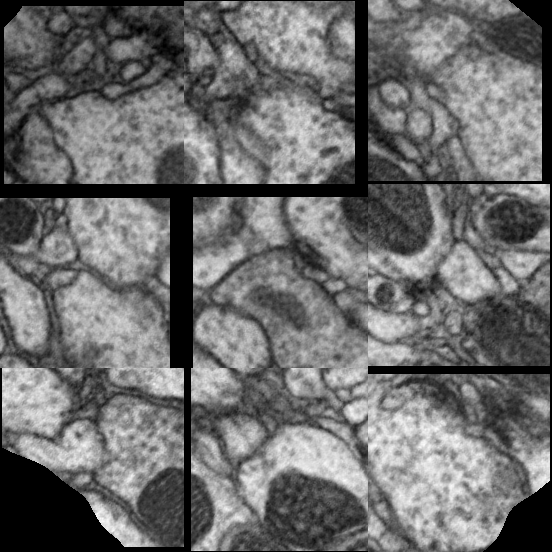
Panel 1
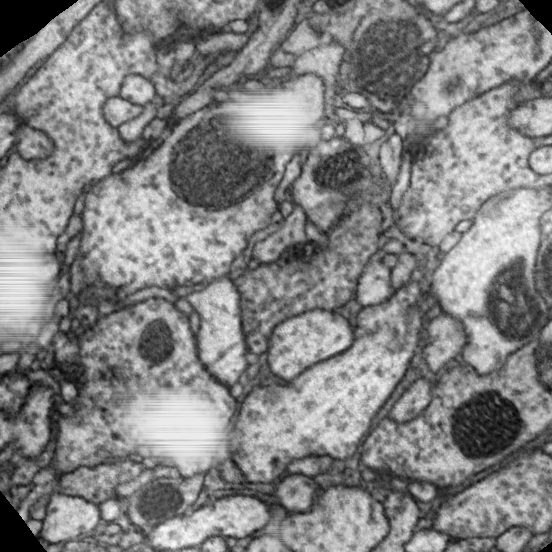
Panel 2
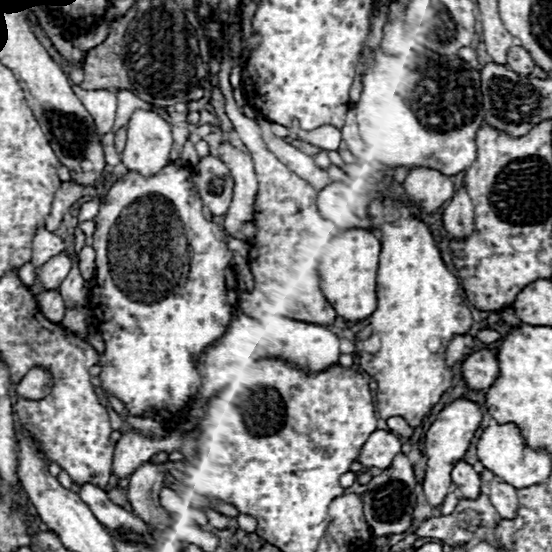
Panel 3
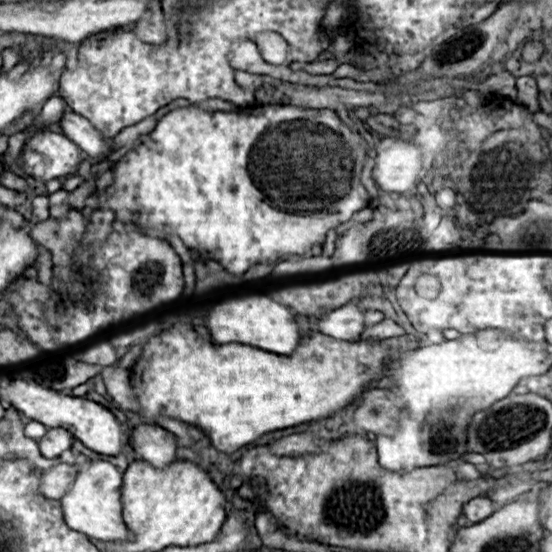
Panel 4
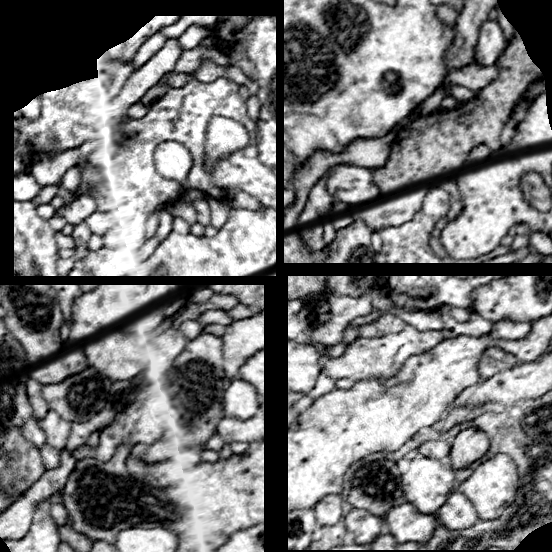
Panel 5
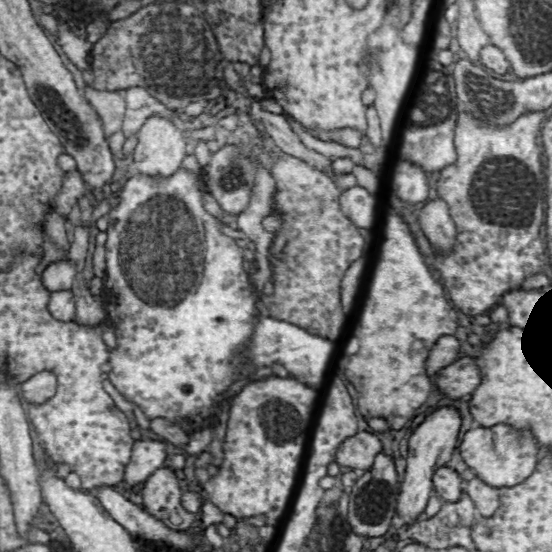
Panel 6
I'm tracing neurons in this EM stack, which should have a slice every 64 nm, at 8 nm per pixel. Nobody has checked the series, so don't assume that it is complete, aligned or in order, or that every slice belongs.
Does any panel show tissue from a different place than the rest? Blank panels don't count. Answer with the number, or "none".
5

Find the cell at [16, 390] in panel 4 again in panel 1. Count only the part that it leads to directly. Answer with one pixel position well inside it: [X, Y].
[23, 306]

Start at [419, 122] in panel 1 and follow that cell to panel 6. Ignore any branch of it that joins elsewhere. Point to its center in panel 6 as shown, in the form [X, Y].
[61, 275]

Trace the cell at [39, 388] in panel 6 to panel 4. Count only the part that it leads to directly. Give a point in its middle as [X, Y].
[150, 28]

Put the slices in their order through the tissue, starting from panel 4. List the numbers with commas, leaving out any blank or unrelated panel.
4, 2, 6, 3, 1

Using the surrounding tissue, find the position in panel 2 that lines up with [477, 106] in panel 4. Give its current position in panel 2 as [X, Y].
[328, 13]

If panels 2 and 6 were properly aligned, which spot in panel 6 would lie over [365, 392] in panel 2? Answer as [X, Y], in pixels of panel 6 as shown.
[402, 267]

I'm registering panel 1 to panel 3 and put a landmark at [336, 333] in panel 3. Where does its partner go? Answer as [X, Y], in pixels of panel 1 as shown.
[200, 289]

